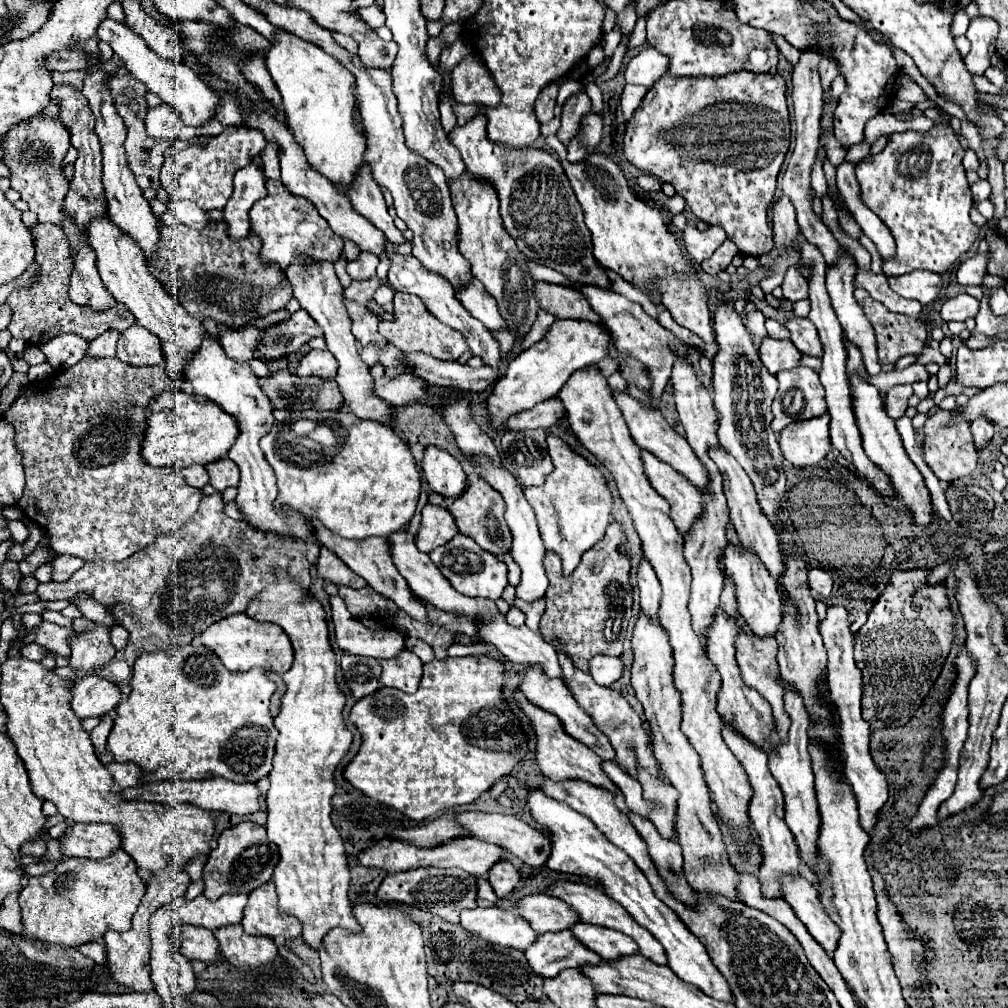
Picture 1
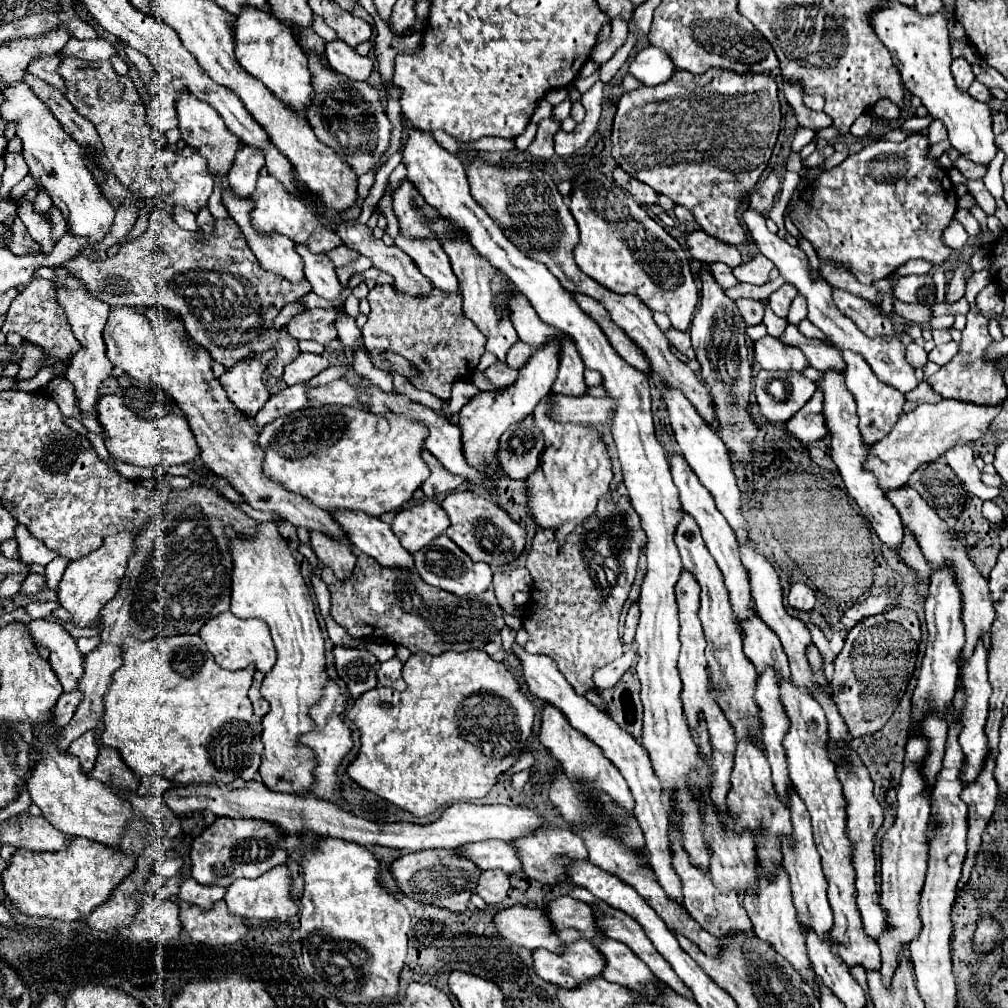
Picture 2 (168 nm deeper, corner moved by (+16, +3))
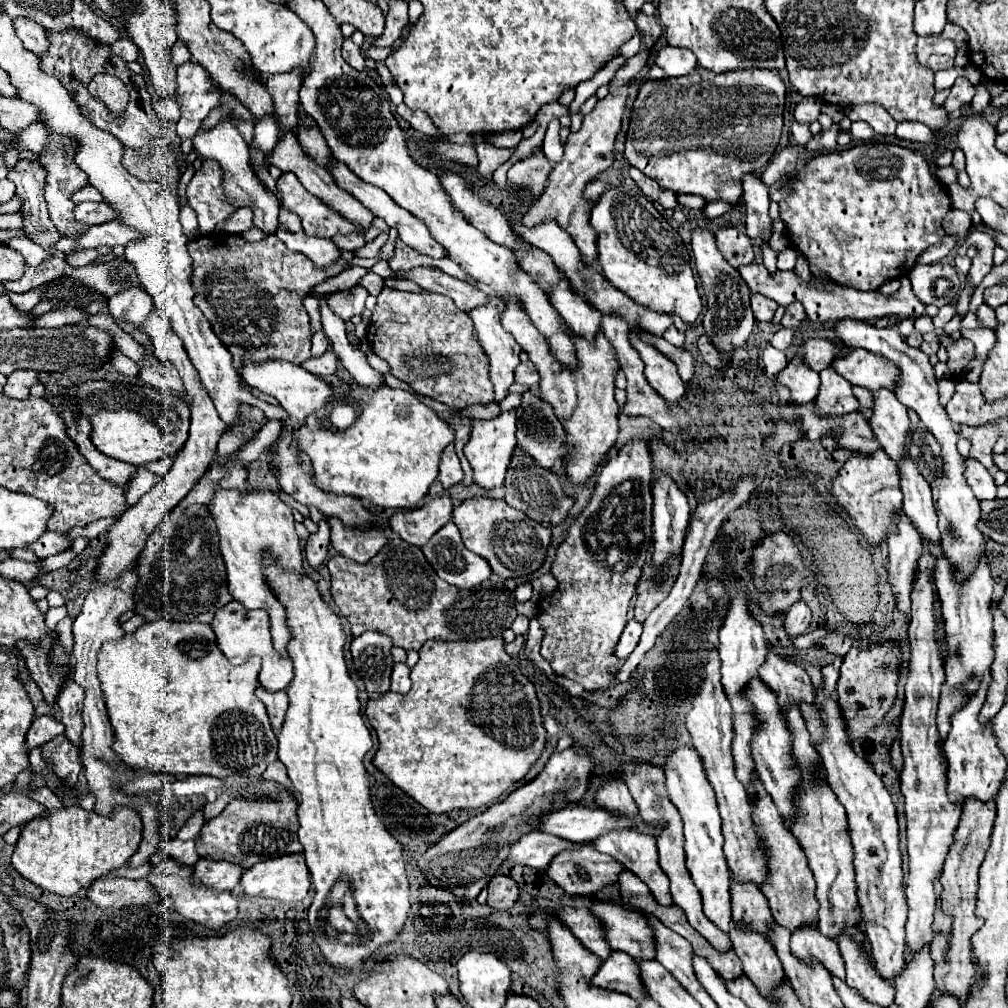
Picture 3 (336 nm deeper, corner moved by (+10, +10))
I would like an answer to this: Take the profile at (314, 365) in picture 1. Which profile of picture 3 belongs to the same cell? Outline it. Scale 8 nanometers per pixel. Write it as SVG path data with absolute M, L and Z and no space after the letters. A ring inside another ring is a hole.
M326 352L324 356L320 358L308 358L302 366L312 372L312 374L318 374L318 376L332 376L336 372L336 356L332 352Z

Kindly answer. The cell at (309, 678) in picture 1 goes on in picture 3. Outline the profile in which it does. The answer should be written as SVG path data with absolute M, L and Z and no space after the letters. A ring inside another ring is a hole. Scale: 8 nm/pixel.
M216 486L214 496L208 502L208 512L216 522L216 532L220 536L220 554L226 564L226 578L228 578L228 592L236 602L240 602L244 608L262 608L270 614L272 622L272 636L274 636L274 648L288 656L286 644L290 642L284 606L274 598L270 592L270 586L262 578L262 552L268 548L278 556L278 564L290 570L302 572L302 554L300 554L300 542L298 534L294 530L294 518L292 508L284 504L276 492L268 488L254 488L252 492L246 490L244 494L238 488L226 490Z

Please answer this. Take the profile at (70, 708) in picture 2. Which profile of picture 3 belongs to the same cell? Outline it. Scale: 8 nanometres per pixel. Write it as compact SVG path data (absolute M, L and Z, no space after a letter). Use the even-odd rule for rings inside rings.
M40 716L34 718L28 734L26 734L26 748L28 752L46 744L50 738L64 734L64 726L60 724L60 720L54 720L54 716Z

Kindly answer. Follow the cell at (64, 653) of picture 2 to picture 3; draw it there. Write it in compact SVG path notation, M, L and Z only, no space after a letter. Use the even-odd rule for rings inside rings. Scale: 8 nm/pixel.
M66 680L60 696L58 696L58 706L60 706L60 722L66 726L66 738L70 738L70 742L74 746L82 746L82 688L72 682Z

